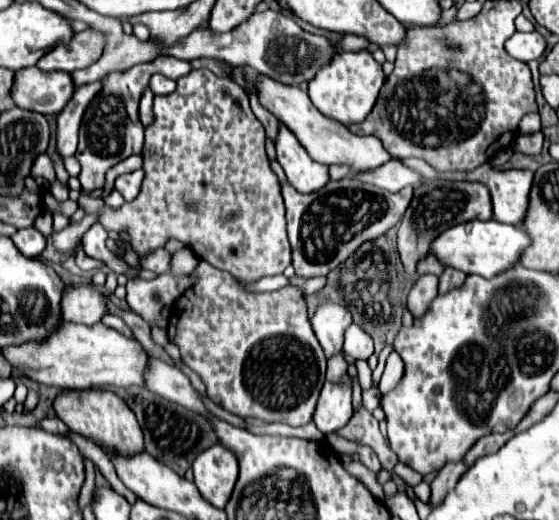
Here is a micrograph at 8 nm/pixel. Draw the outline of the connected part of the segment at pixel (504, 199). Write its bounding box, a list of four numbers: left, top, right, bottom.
[403,158,533,225]

